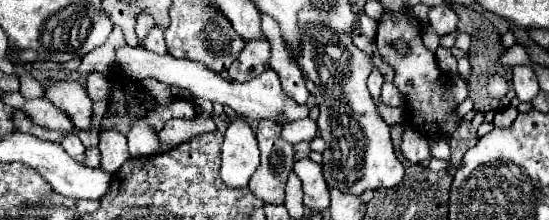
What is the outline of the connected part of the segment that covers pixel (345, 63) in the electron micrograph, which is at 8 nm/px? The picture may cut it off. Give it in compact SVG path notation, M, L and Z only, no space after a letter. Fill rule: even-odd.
M310 24L308 36L304 36L304 40L300 40L296 62L298 62L300 70L304 72L304 76L320 88L322 98L324 98L316 124L320 128L320 136L326 140L322 168L324 168L324 178L326 178L328 186L358 196L368 188L372 188L372 190L380 188L380 186L394 188L396 184L400 184L400 180L404 176L404 166L400 164L400 160L394 154L394 146L390 140L390 126L378 114L376 104L366 88L366 78L372 72L372 60L352 44L350 34L338 34L326 26Z

